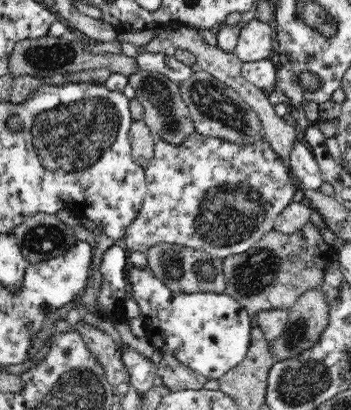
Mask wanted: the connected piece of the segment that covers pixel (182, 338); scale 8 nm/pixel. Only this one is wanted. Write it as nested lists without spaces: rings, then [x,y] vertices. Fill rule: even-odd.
[[[135,267],[127,271],[126,280],[132,287],[132,296],[140,307],[140,319],[144,324],[146,337],[152,345],[162,354],[170,353],[180,363],[190,367],[196,373],[208,379],[217,380],[232,367],[242,362],[248,353],[250,333],[252,331],[252,318],[236,299],[225,293],[172,293],[168,287],[155,276],[148,267]]]

